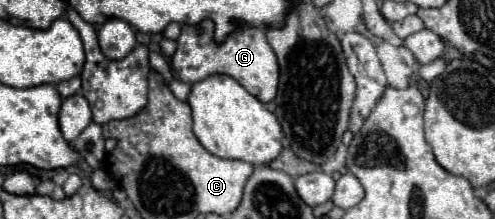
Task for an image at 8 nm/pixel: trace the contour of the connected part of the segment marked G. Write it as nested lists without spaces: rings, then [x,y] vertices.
[[[203,19],[197,25],[181,25],[177,51],[171,57],[171,67],[177,71],[179,79],[183,83],[197,83],[209,75],[229,75],[261,103],[269,103],[271,99],[275,99],[279,83],[279,65],[271,45],[265,39],[265,29],[237,23],[237,27],[225,37],[223,43],[217,43],[213,35],[215,23],[211,19]]]

